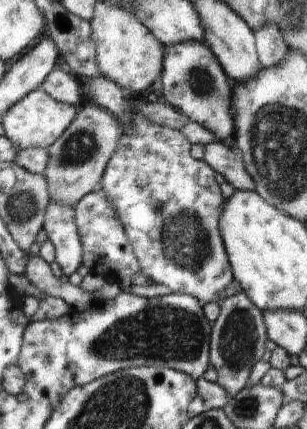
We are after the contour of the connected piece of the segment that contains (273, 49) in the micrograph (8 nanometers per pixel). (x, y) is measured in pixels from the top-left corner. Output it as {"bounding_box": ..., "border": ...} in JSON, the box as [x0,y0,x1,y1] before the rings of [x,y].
{"bounding_box":[253,22,289,68],"border":[[[269,22],[261,26],[259,30],[253,30],[253,36],[255,36],[255,48],[262,68],[271,68],[283,62],[283,56],[289,50],[289,46],[282,32],[279,32],[277,24]]]}

